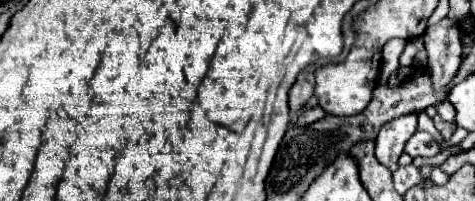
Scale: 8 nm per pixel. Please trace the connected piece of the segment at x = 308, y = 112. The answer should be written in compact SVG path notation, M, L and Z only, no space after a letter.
M314 106L314 108L306 108L302 110L302 114L298 116L298 126L306 126L306 124L312 124L316 120L322 120L326 116L326 112L322 112L320 106Z

